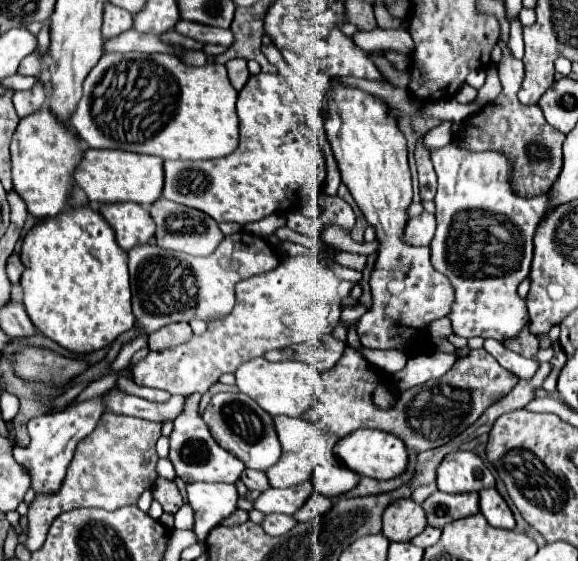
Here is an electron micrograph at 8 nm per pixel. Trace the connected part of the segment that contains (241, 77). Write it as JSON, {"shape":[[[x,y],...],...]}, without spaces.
{"shape":[[[230,59],[230,61],[226,63],[226,67],[228,67],[228,77],[230,77],[232,87],[234,87],[236,91],[240,91],[240,89],[246,85],[248,77],[250,77],[250,71],[248,71],[248,67],[246,67],[246,61],[244,61],[244,59]]]}

